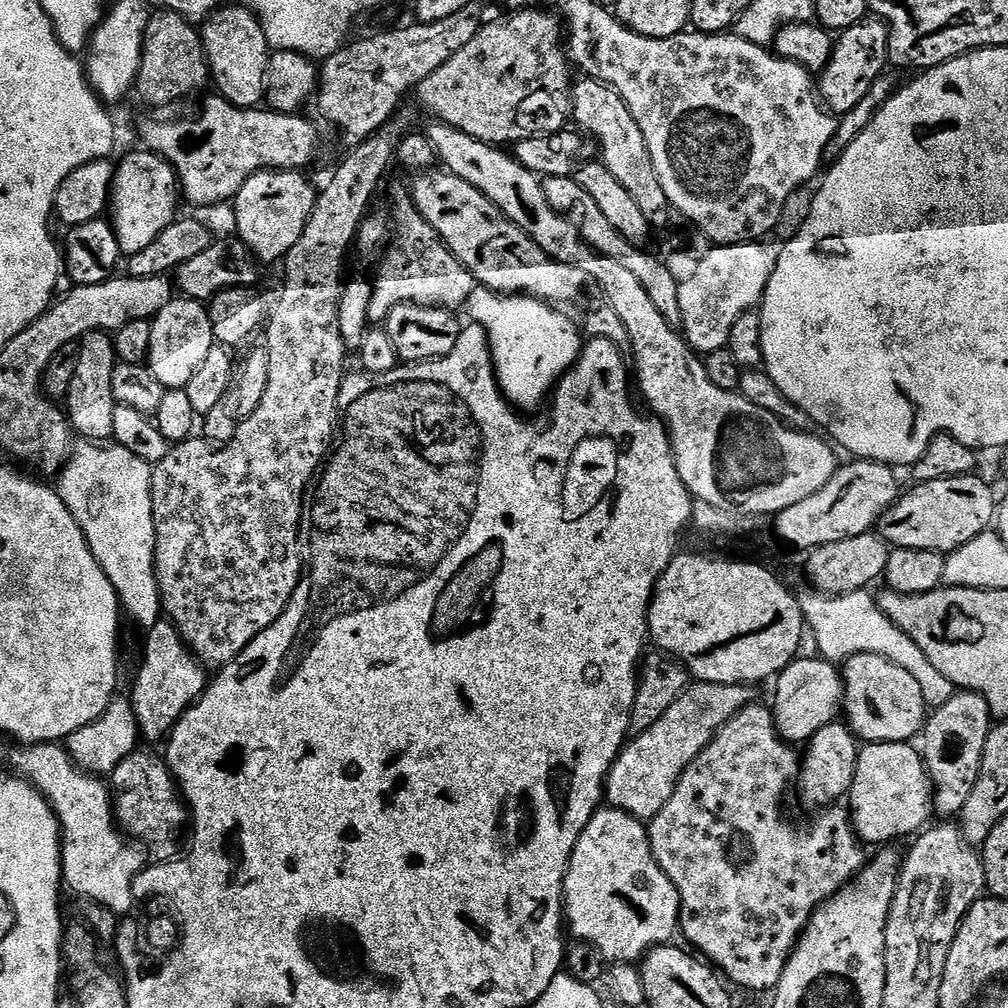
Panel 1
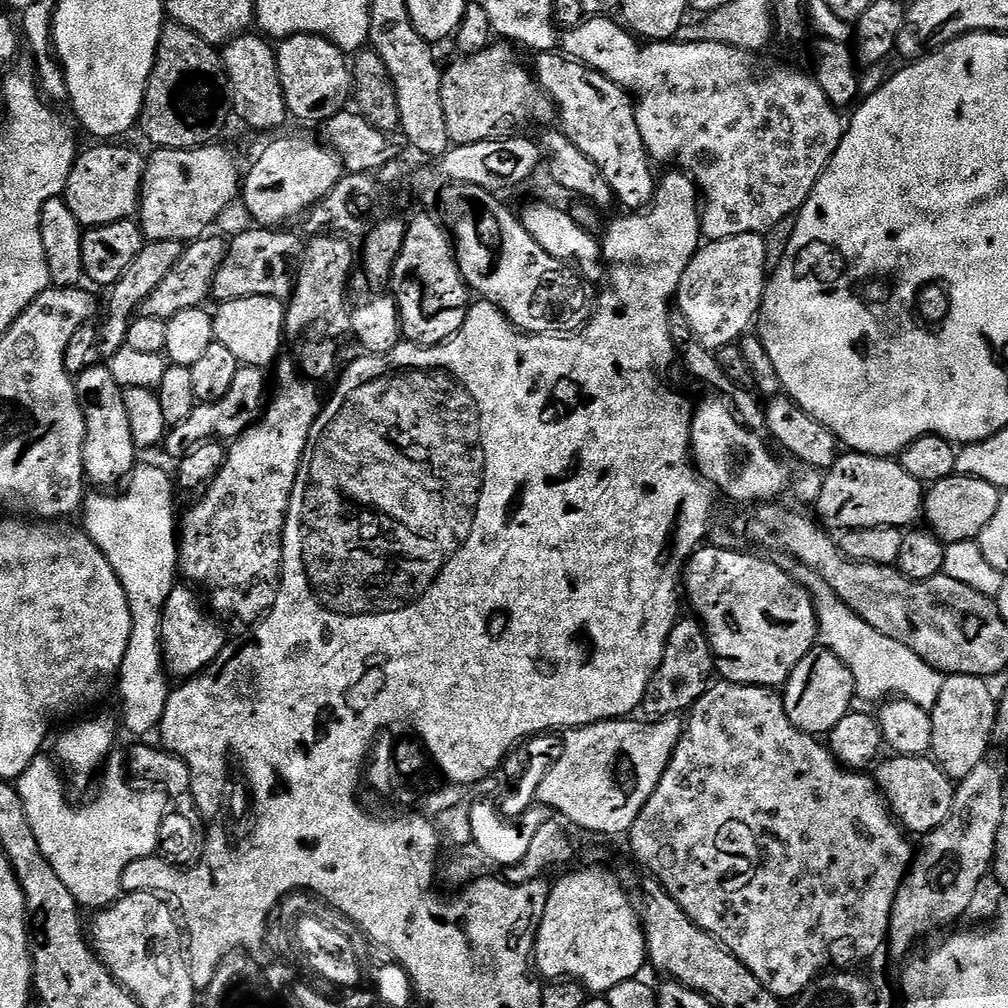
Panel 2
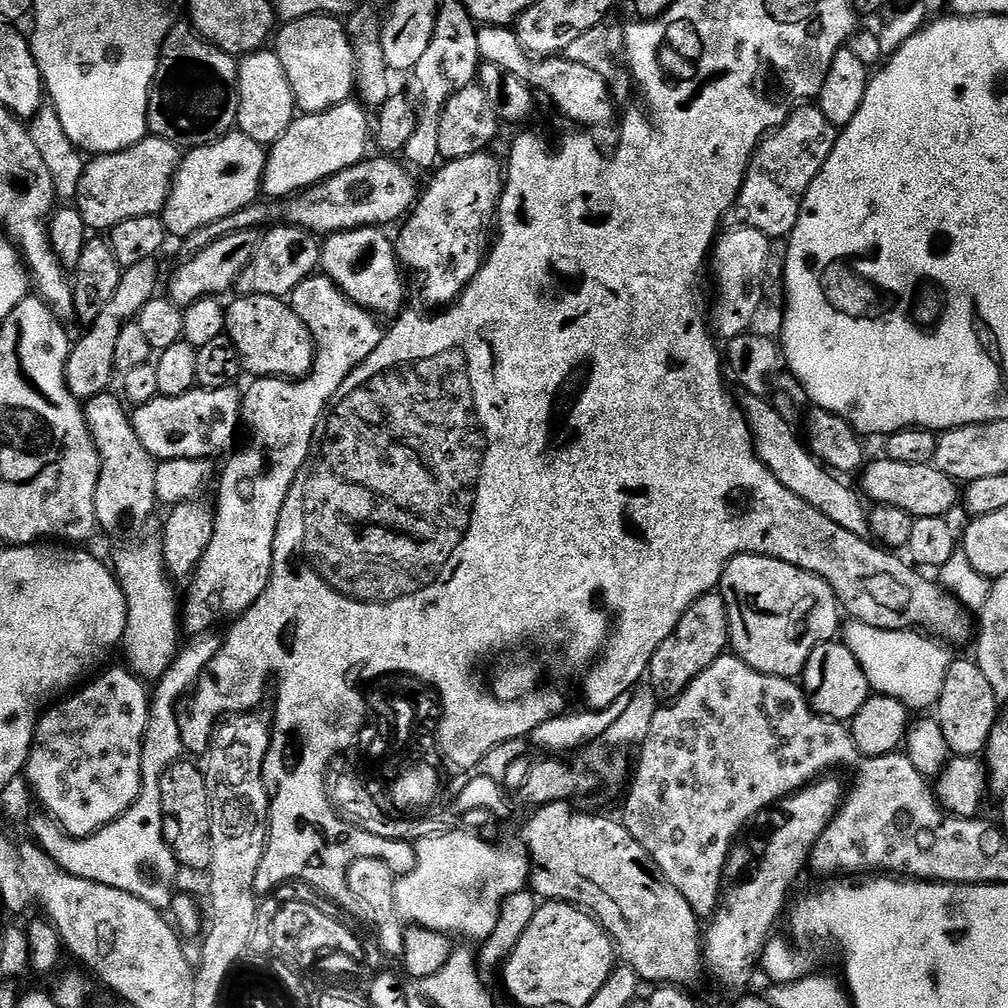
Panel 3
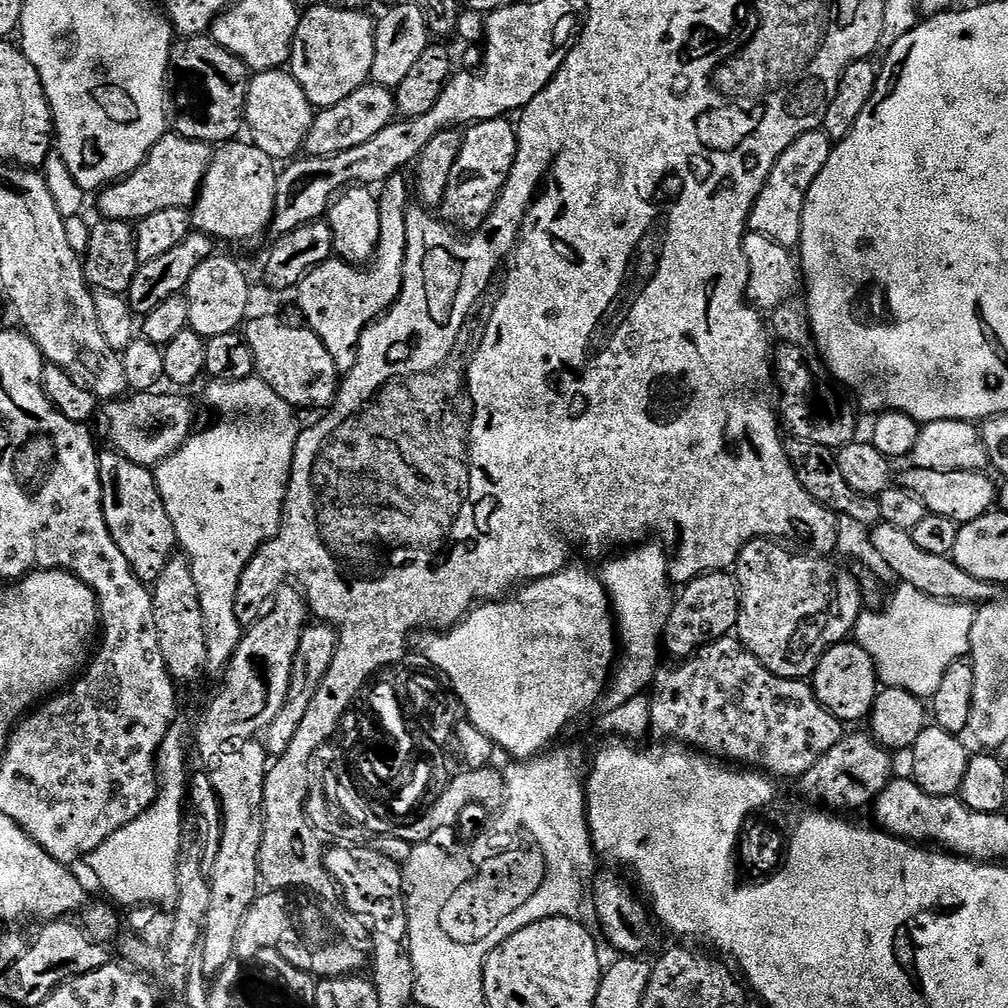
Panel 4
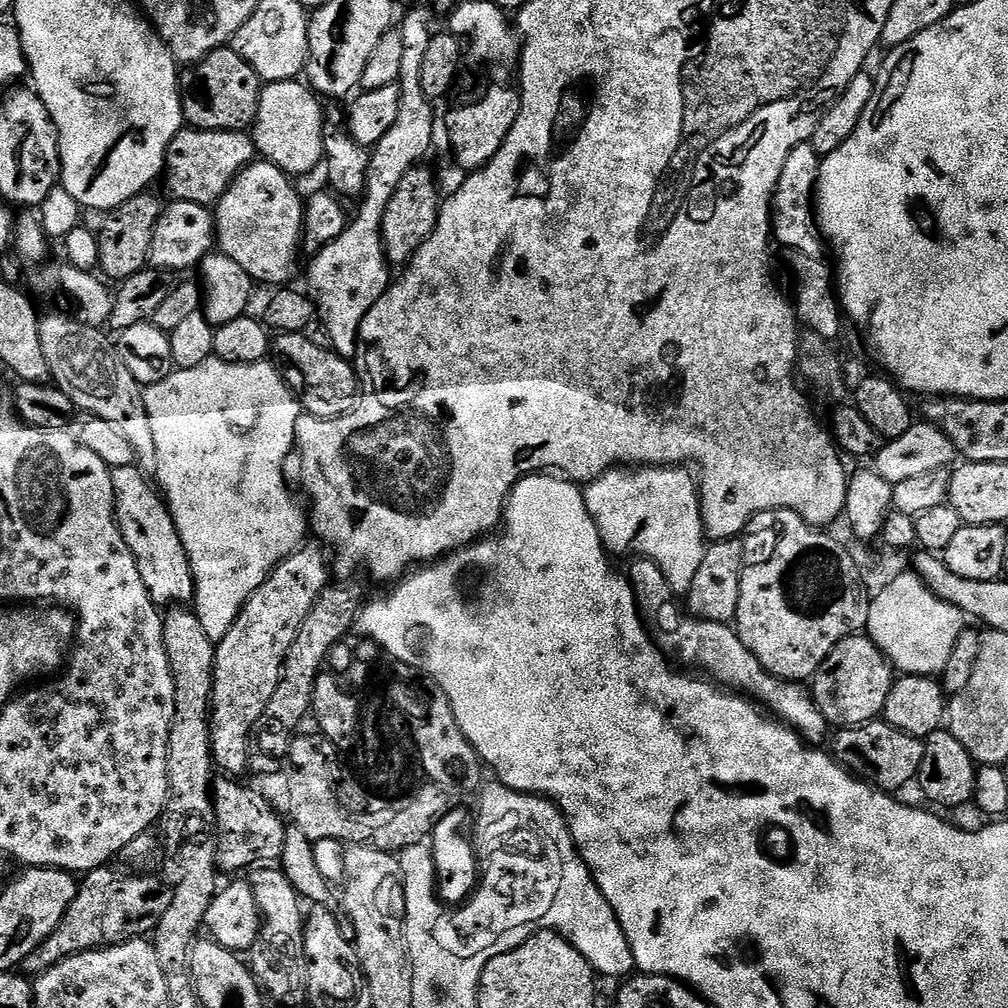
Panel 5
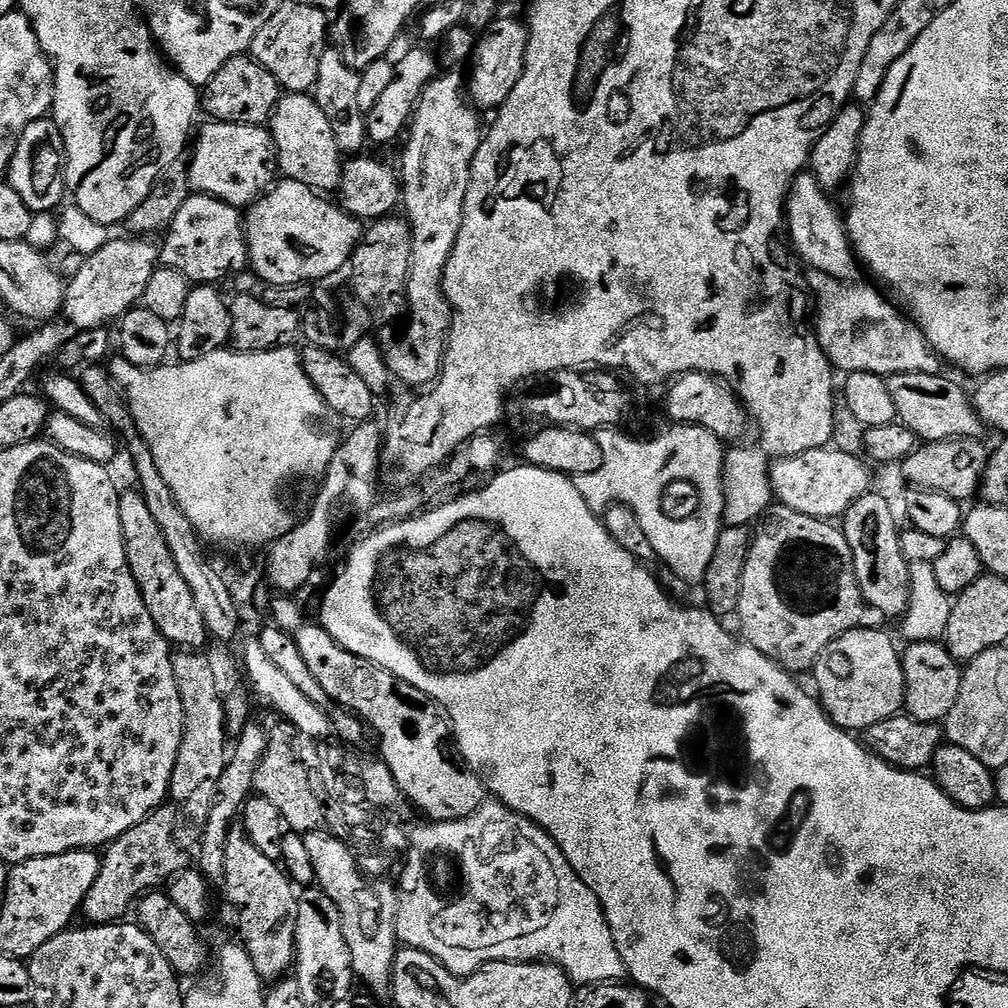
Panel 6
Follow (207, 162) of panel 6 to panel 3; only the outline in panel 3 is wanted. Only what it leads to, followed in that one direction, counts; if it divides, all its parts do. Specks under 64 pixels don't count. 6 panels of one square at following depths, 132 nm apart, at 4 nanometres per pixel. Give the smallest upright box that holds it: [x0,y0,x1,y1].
[74,134,181,234]

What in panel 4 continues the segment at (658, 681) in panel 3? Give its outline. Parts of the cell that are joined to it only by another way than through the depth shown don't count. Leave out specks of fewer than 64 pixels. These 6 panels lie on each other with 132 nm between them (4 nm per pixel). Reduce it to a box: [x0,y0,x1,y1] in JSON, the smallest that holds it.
[662,571,740,658]

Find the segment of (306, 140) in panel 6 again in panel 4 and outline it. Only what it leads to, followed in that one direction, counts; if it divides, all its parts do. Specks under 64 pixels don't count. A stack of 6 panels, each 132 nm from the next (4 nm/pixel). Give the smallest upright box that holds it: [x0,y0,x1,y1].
[244,71,313,161]

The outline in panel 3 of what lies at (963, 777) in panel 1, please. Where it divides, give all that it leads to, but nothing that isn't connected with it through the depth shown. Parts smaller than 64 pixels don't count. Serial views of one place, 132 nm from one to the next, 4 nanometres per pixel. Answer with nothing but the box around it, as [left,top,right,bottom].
[934,659,1002,756]

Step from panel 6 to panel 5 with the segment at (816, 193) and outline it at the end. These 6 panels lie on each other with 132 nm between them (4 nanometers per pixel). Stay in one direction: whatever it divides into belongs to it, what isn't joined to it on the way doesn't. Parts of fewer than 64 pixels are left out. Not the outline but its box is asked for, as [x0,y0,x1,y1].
[772,142,826,258]

